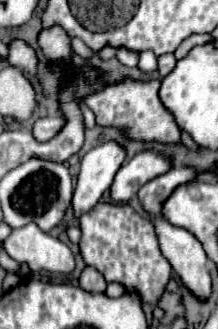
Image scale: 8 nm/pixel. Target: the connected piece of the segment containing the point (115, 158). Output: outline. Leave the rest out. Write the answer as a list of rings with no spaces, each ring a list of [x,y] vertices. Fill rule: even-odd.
[[[111,140],[99,144],[81,158],[81,172],[77,176],[77,188],[73,194],[75,216],[89,212],[99,202],[103,192],[111,186],[125,156],[127,150],[119,142]]]

